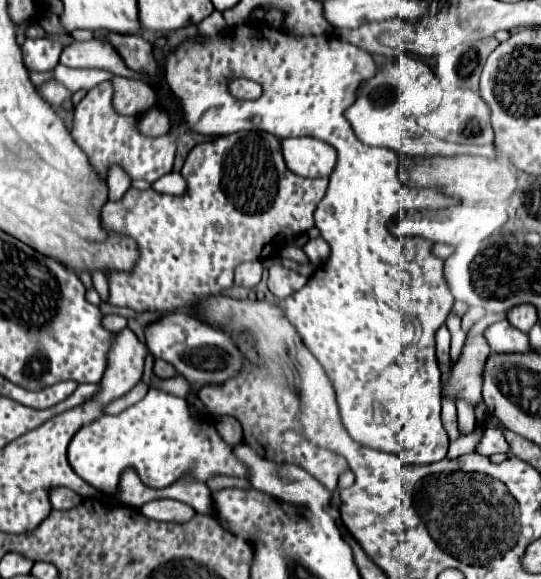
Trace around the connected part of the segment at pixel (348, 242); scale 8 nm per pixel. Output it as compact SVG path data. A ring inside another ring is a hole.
M250 20L234 30L230 30L230 36L214 36L208 38L204 44L196 44L196 42L184 42L178 46L178 50L174 54L166 56L166 78L170 82L170 90L182 98L182 110L186 110L186 114L190 114L190 128L200 132L200 134L208 134L208 136L226 136L226 134L234 134L240 130L264 130L274 134L276 138L288 138L288 136L314 136L320 138L324 142L328 142L330 146L336 148L338 152L338 164L334 168L334 172L330 174L330 186L326 196L322 198L314 218L316 218L316 228L320 230L320 236L328 242L330 246L330 256L326 260L326 264L322 264L320 268L316 268L316 272L310 276L310 280L306 282L306 286L298 292L294 292L292 296L284 298L280 308L284 312L284 316L288 318L288 322L298 330L298 334L302 334L302 342L308 346L308 350L316 356L316 360L322 364L326 376L330 378L334 390L336 390L336 400L338 400L338 408L340 408L340 416L342 422L348 430L348 434L360 442L366 444L368 448L376 448L382 452L394 452L400 456L400 460L404 464L430 464L430 462L438 462L442 458L446 458L448 454L448 436L446 430L442 426L440 420L440 370L436 364L436 330L444 324L448 312L452 310L454 304L454 296L448 288L448 282L444 278L444 260L436 258L432 252L434 242L420 238L420 236L406 236L406 238L398 238L396 234L390 232L390 220L394 220L394 216L398 216L400 210L444 210L444 208L452 208L458 206L460 200L452 198L448 194L444 194L438 188L410 188L406 184L400 182L400 158L398 152L390 150L390 148L370 148L364 146L356 136L354 130L350 126L350 122L344 118L344 110L346 106L350 106L356 98L356 90L360 86L362 80L372 78L372 74L376 72L376 64L372 60L372 56L358 48L358 46L350 46L350 42L342 42L336 36L318 36L318 38L290 38L288 34L282 34L282 30L270 28L266 26L264 20ZM236 76L244 76L250 80L256 80L262 86L262 96L258 100L236 100L234 96L230 96L228 88L226 88L226 78L236 78Z

